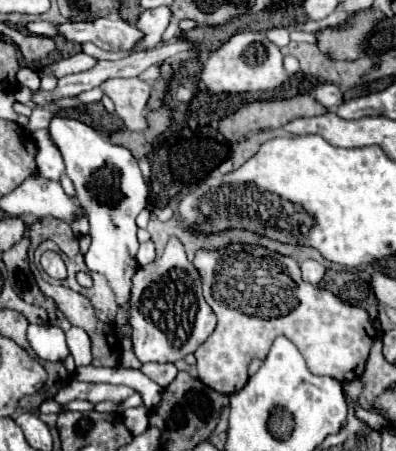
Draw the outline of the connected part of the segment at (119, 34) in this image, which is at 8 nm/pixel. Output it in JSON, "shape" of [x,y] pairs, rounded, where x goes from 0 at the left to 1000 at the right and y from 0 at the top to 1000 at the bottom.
{"shape":[[[245,40],[235,49],[159,49],[149,53],[154,80],[164,80],[179,93],[235,93],[255,111],[275,115],[301,115],[301,111],[326,111],[341,102],[341,93],[356,84],[356,71],[321,53],[306,40]]]}

